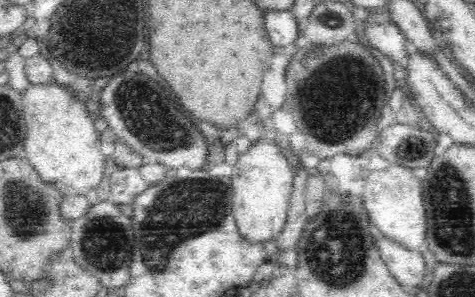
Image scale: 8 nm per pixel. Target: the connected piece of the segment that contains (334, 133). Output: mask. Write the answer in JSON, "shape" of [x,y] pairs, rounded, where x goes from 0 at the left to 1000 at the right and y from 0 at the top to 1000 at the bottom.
{"shape":[[[731,131],[697,152],[636,141],[600,236],[600,327],[592,367],[619,391],[623,441],[642,458],[642,498],[672,535],[688,535],[712,515],[752,519],[781,495],[792,468],[794,401],[802,387],[802,367],[781,347],[806,347],[815,320],[811,293],[815,266],[806,226],[756,135]]]}

